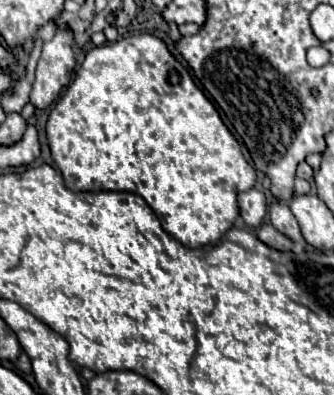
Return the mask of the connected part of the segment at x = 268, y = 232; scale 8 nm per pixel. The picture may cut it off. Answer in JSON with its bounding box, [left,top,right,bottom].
[257,224,293,252]

